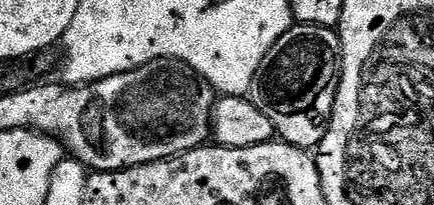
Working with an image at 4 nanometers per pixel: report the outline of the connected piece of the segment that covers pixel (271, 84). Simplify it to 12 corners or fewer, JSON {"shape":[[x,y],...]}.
{"shape":[[294,23],[247,99],[313,150],[341,81],[341,37]]}

